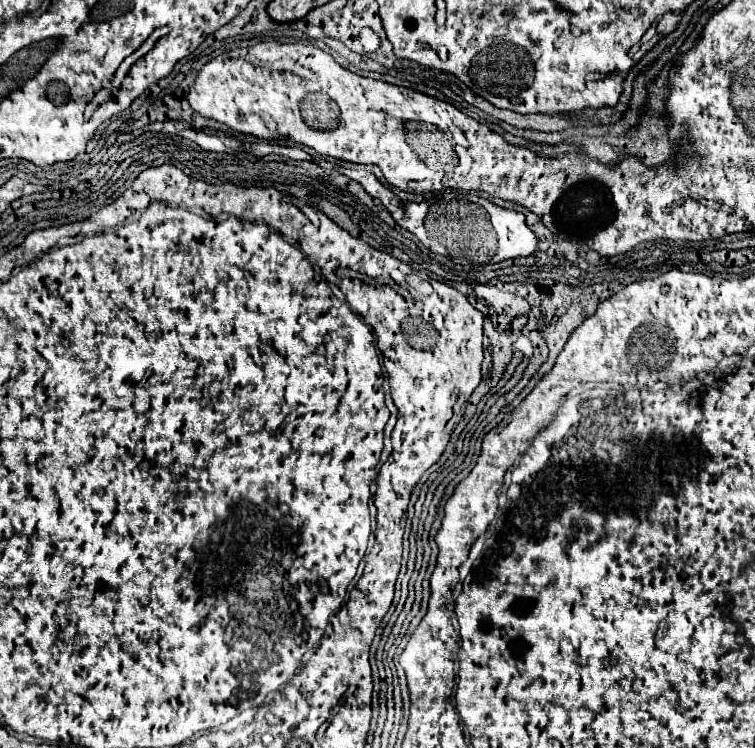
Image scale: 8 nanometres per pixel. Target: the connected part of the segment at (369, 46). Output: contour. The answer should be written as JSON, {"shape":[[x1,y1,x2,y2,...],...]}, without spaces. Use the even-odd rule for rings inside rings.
{"shape":[[362,28,358,34,358,40,366,52,376,52,376,48,380,48,380,38,372,32,372,28]]}

